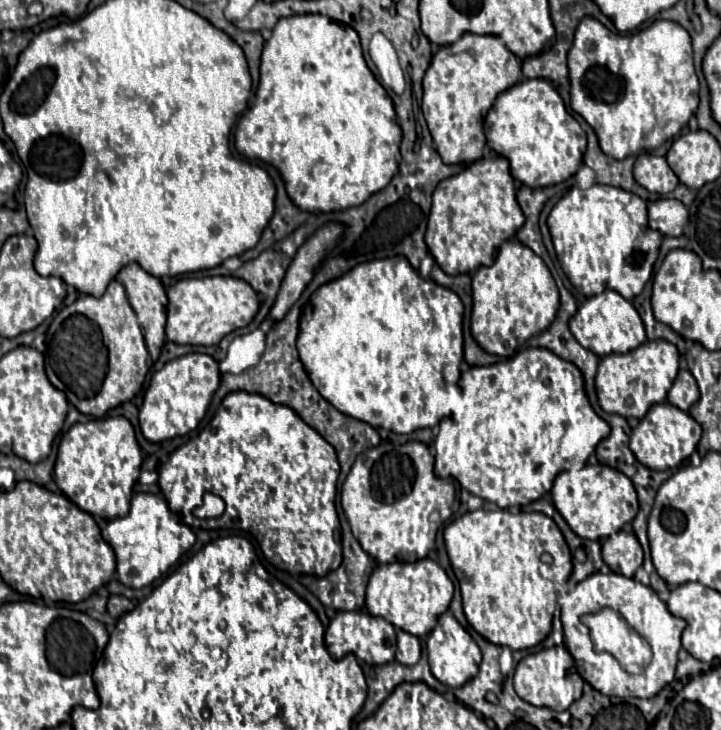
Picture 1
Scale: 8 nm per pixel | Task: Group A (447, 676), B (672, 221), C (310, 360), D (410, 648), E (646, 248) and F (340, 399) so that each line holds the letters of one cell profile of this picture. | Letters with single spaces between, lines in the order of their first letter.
A
B
C F
D
E

